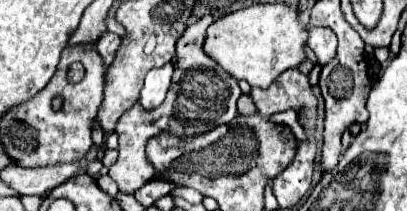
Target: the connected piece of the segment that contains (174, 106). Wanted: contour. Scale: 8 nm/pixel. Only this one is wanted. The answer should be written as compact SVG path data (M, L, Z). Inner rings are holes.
M203 16L197 24L187 26L183 36L179 38L175 74L167 98L157 108L143 110L139 106L139 112L127 110L127 114L119 118L115 128L119 136L119 158L111 166L109 174L119 184L121 192L133 194L155 176L155 168L145 154L145 146L149 138L155 138L161 132L169 132L179 138L199 136L221 124L233 122L233 118L237 116L237 98L241 96L237 80L203 52L205 30L213 20L215 20L213 16Z

